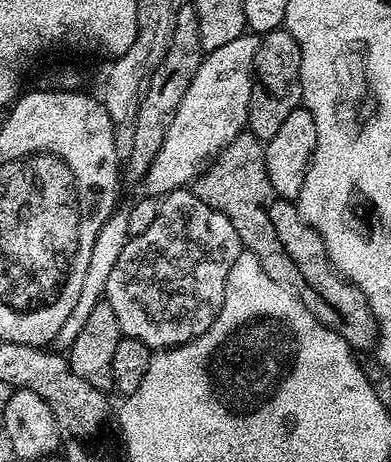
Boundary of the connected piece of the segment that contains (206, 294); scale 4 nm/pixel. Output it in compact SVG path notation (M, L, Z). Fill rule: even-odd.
M186 188L166 193L161 197L152 226L148 226L144 234L130 238L124 250L120 250L120 258L108 278L104 300L116 310L116 322L120 322L123 337L144 342L144 346L151 350L165 350L178 348L207 332L216 314L220 314L228 270L232 270L242 251L242 243L232 222L228 222L220 210L212 210L212 206Z

